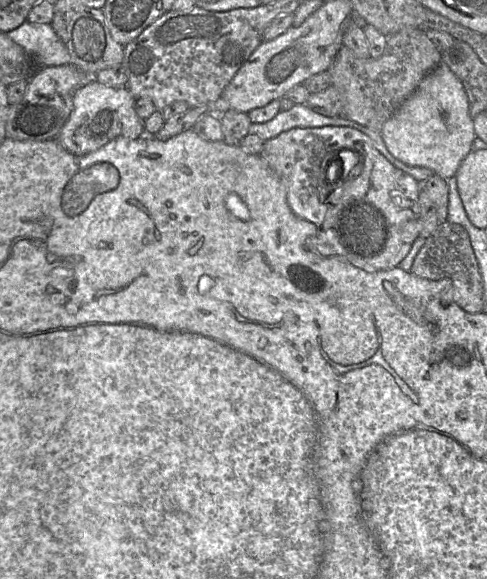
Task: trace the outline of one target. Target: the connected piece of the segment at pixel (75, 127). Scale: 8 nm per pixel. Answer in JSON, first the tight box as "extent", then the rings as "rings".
{"extent":[56,80,145,156],"rings":[[[91,80],[74,92],[73,110],[56,139],[68,152],[82,156],[119,136],[129,139],[145,136],[144,121],[136,113],[135,102],[127,88],[115,89]]]}

